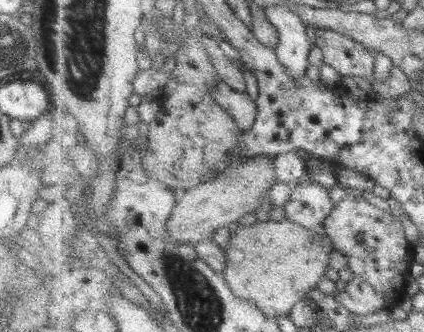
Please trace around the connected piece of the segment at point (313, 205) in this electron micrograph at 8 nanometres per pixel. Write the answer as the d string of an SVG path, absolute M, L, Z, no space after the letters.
M317 182L301 183L292 187L292 195L285 209L287 218L311 230L324 226L328 216L339 204L331 198L330 189Z

